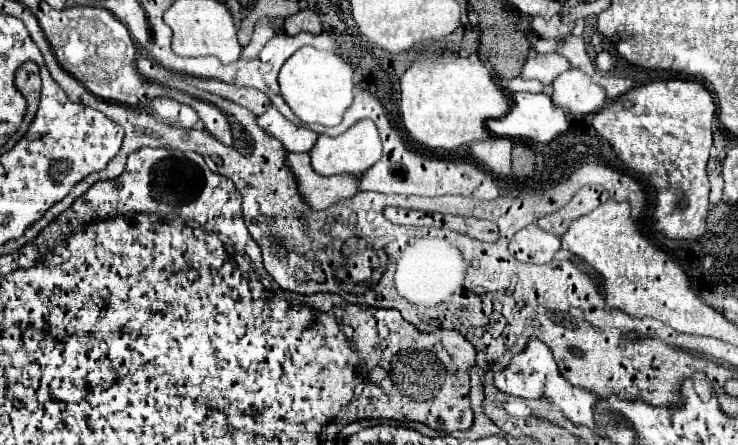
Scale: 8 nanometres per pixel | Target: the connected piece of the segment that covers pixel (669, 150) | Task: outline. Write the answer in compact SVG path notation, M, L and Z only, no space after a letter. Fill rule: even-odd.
M699 80L643 84L609 102L593 116L593 128L613 146L621 162L643 174L657 190L653 224L667 238L695 240L705 232L709 214L709 178L705 168L713 146L713 118L713 98Z

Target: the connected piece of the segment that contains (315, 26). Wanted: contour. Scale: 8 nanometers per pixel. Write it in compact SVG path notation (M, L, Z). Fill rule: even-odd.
M301 10L299 14L291 16L285 20L285 34L289 36L295 36L299 32L309 32L309 34L321 34L321 22L319 22L319 16L313 12L313 10Z

